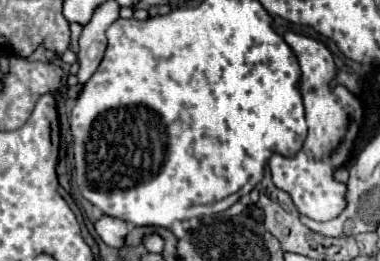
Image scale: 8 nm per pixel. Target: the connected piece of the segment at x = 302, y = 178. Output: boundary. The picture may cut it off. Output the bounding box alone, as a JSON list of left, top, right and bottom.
[269,31,363,221]

